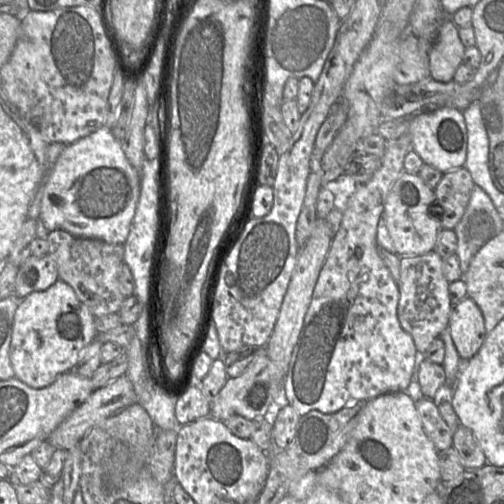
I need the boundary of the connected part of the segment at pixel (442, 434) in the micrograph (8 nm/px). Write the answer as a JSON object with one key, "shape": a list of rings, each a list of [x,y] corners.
{"shape":[[[428,398],[416,401],[415,405],[421,418],[423,429],[438,452],[452,447],[455,430],[447,425],[439,412],[438,405]]]}

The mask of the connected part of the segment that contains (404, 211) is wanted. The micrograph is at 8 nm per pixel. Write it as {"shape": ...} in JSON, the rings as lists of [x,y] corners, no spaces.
{"shape":[[[402,172],[392,184],[386,198],[382,219],[392,239],[395,253],[400,257],[412,258],[433,251],[437,235],[442,230],[439,222],[428,212],[434,202],[434,189],[427,186],[417,174]]]}

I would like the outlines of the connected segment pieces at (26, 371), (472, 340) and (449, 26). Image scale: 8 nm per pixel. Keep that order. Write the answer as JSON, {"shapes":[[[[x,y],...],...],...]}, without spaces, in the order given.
{"shapes":[[[[58,279],[44,291],[19,299],[10,344],[10,361],[14,377],[39,389],[52,384],[77,363],[80,352],[96,336],[95,316],[76,296],[73,288]]],[[[469,297],[453,307],[448,328],[461,359],[473,358],[487,337],[482,312]]],[[[446,15],[429,52],[430,77],[442,83],[453,80],[465,49],[458,35],[458,27],[451,16]]]]}

